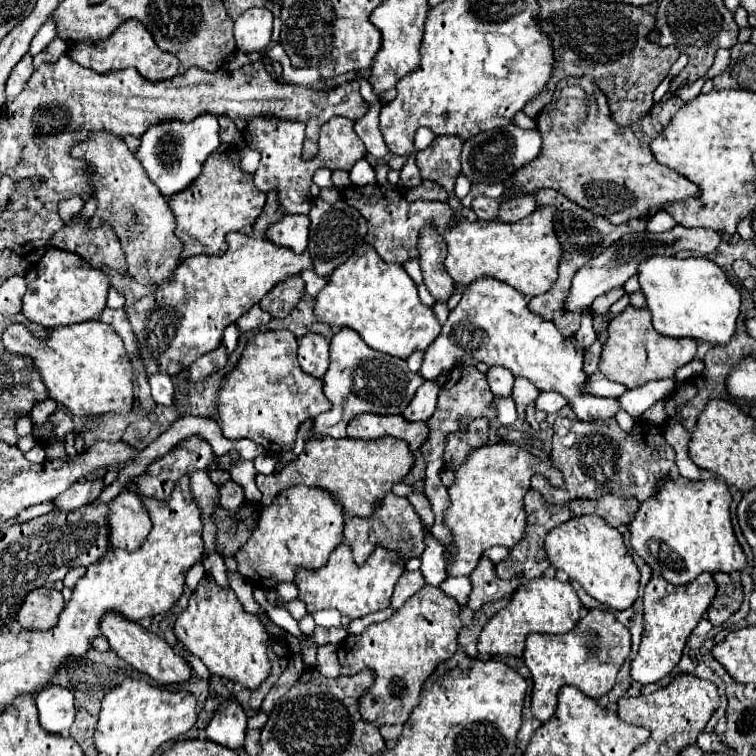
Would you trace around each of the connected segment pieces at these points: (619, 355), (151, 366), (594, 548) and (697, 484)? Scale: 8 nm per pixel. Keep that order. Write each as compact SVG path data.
M627 306L609 326L609 340L603 346L599 370L613 382L637 388L651 380L673 378L677 368L689 364L695 358L697 342L693 338L667 338L651 326L651 314L647 308Z
M231 232L227 234L227 244L229 244L229 250L223 256L199 254L183 260L177 266L171 282L167 282L165 286L159 286L153 294L143 296L141 300L137 300L133 306L127 308L127 316L135 330L135 336L139 338L143 362L147 364L149 376L155 372L165 372L175 376L179 372L179 366L189 366L191 362L195 362L195 358L211 350L217 350L223 342L223 330L229 324L235 324L251 306L259 304L259 300L269 290L273 290L289 276L295 276L303 270L313 270L313 260L307 250L303 254L295 254L291 248L277 246L263 236Z
M579 516L547 534L547 556L553 568L569 574L589 596L613 610L627 610L637 600L639 568L625 548L623 536L599 516Z
M683 476L663 478L657 482L657 490L651 498L641 502L635 520L629 524L631 546L633 550L651 566L651 570L663 576L667 582L675 586L683 586L693 582L701 572L737 572L747 568L747 556L739 546L733 524L731 524L731 494L727 484L721 478L711 480L687 480Z

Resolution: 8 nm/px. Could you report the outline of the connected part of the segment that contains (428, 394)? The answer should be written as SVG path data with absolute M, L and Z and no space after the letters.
M441 374L439 378L435 378L435 380L425 380L421 386L419 386L419 390L417 390L417 394L415 394L415 398L411 400L411 404L405 408L405 412L403 412L403 416L407 418L407 420L429 420L431 418L431 414L435 412L435 404L437 404L437 396L439 396L439 392L441 392L441 388L445 386L445 380L449 380L449 376L445 374Z

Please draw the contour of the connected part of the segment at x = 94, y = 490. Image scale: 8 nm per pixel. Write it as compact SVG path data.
M97 478L95 482L75 482L69 490L65 490L59 498L55 498L57 510L75 510L89 502L93 502L105 488L103 478Z

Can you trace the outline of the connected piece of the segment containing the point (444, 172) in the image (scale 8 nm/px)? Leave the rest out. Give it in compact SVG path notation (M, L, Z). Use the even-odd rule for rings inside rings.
M437 136L425 150L417 152L415 158L423 180L431 180L447 190L449 194L447 204L451 206L451 210L463 214L467 220L477 220L475 212L465 210L461 206L461 200L455 198L453 192L455 180L461 172L461 162L459 162L461 148L463 148L463 140L459 136Z

